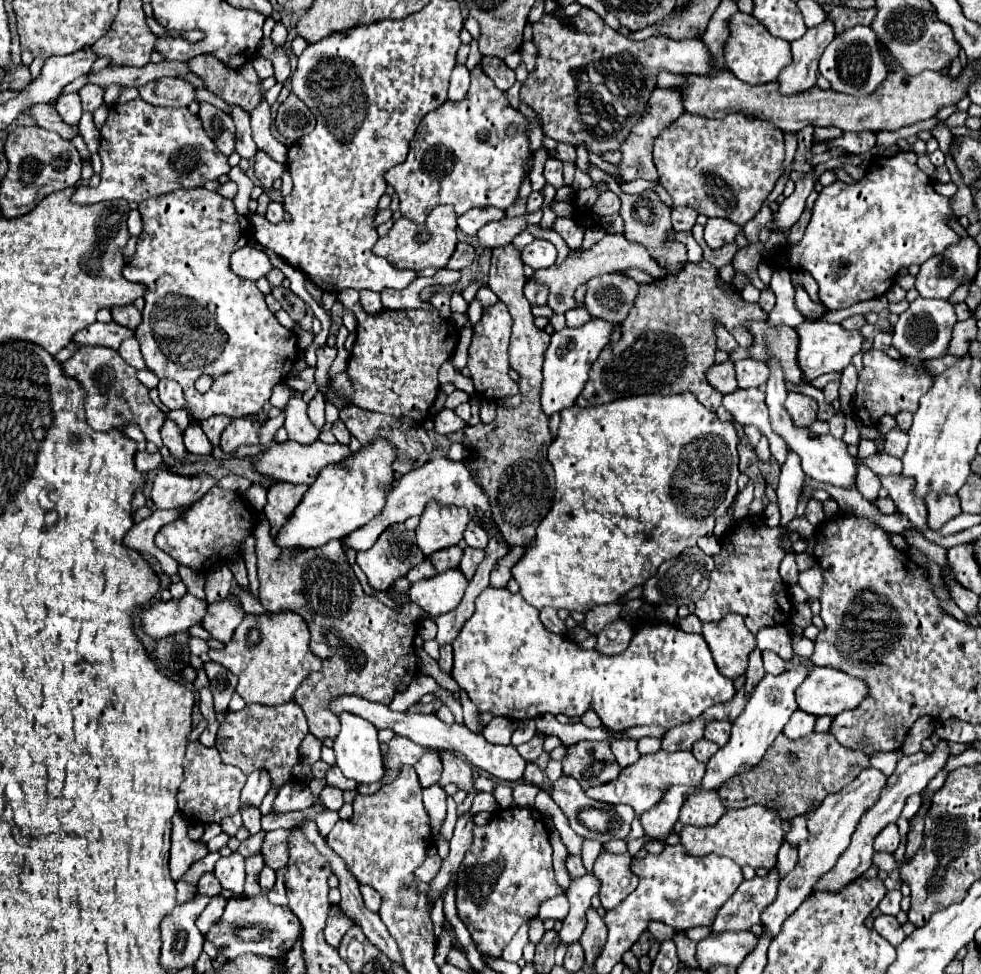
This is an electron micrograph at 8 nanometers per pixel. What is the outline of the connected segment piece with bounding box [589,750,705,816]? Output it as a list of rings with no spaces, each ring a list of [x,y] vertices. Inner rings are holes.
[[[659,750],[655,754],[641,756],[635,764],[623,768],[621,774],[613,782],[589,788],[589,798],[597,800],[597,802],[613,804],[613,806],[615,804],[627,804],[635,810],[637,816],[641,816],[643,812],[653,808],[663,798],[663,794],[667,792],[669,786],[673,786],[673,784],[697,786],[701,782],[703,774],[705,774],[705,764],[697,762],[691,752],[665,752],[665,750]]]

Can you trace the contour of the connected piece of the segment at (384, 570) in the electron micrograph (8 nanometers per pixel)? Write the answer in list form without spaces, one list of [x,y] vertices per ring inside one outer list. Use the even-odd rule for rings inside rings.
[[[403,524],[389,526],[379,536],[379,540],[375,542],[373,548],[357,554],[357,564],[367,574],[367,580],[371,584],[371,588],[377,590],[377,592],[389,590],[399,578],[403,578],[407,574],[407,570],[411,570],[411,566],[417,566],[423,560],[425,560],[425,556],[423,556],[423,552],[415,544],[415,532],[409,532]]]

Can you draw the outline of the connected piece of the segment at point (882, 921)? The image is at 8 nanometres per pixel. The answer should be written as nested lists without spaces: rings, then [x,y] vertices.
[[[879,916],[875,918],[875,930],[893,946],[899,946],[905,940],[905,934],[901,930],[901,924],[895,920],[895,916]]]

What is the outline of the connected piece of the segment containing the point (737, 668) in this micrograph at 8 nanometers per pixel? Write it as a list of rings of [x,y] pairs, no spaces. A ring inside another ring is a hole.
[[[727,614],[719,622],[703,622],[703,638],[723,676],[735,680],[745,674],[749,654],[757,648],[757,642],[739,614]]]

